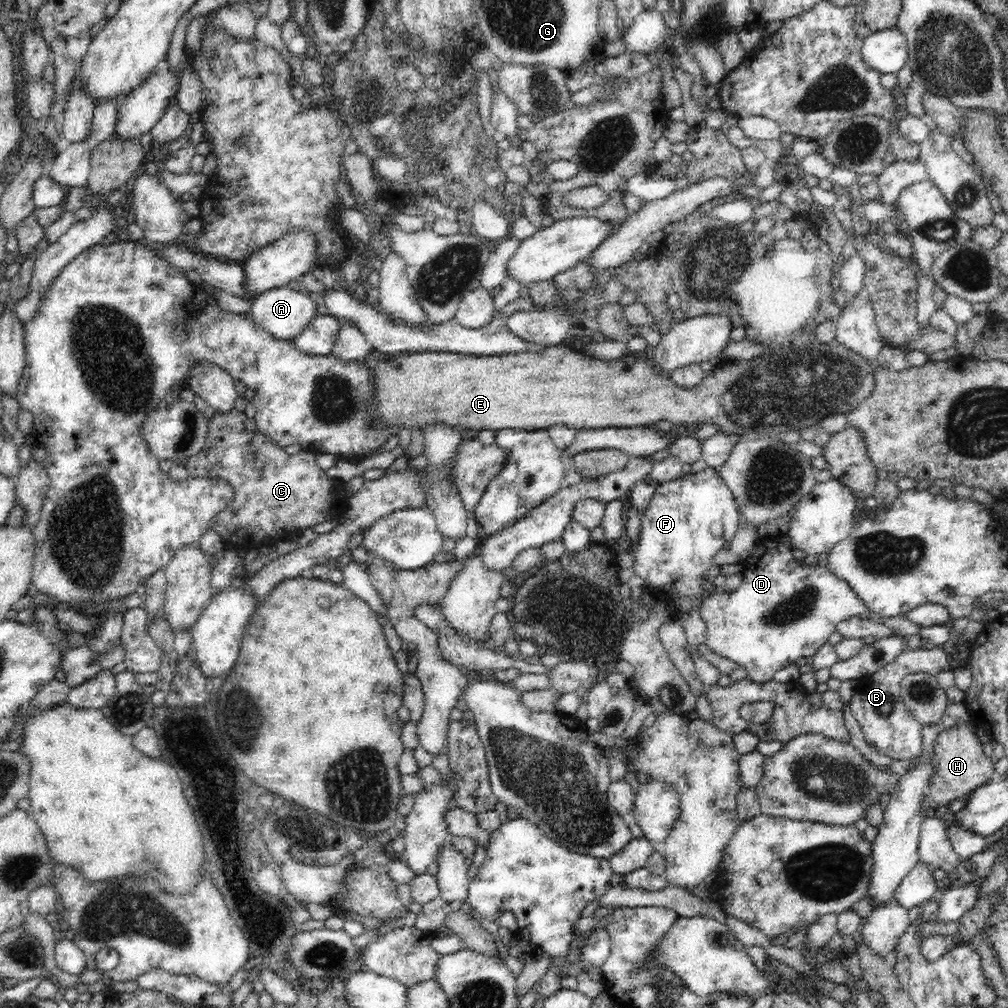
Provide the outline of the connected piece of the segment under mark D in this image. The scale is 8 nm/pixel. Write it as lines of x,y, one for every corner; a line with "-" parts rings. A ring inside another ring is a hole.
787,538
766,539
764,546
754,546
739,563
739,588
735,592
709,592
701,603
701,618
707,625
706,646
717,655
743,666
748,671
747,678
757,684
773,680
776,672
796,663
800,658
813,656
820,647
828,643
830,635
837,630
842,620
873,616
850,589
850,585
834,576
827,566
818,563
814,563
814,566
800,566
800,562
790,554
792,547

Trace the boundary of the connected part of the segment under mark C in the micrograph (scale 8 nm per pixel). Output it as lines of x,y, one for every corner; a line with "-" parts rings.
236,408
230,412
214,412
214,417
208,420
208,436
203,449
194,456
187,458
184,467
192,478
207,477
222,479
230,484
232,500
210,520
210,528
217,532
223,541
230,536
238,536
253,541
261,539
276,540
292,538
308,527
326,522
334,517
334,502
336,493
334,479
329,478
316,461
316,453
304,449
296,454
288,454
283,448
276,446
270,437
262,434
253,418
248,418
244,412

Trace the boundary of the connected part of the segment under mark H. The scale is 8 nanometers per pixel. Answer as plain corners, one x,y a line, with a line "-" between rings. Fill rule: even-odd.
972,722
955,728
942,728
942,732
938,732
933,752
936,772
933,779
930,779
928,792
933,807
947,806
956,798
966,798
973,790
993,780
994,760
986,756
983,749
977,728

